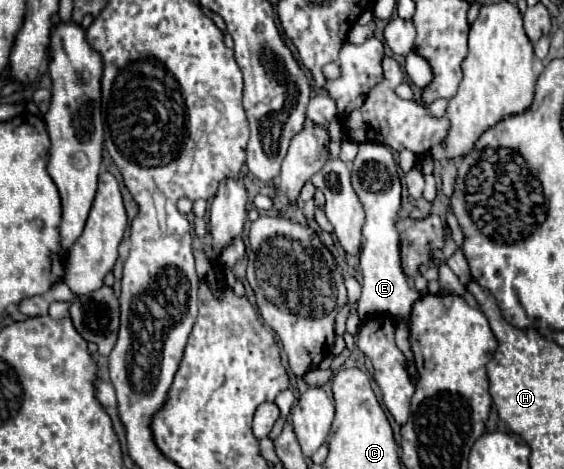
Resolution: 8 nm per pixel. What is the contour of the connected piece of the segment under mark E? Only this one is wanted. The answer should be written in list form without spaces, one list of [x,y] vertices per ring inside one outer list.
[[[361,143],[359,153],[353,161],[351,173],[353,189],[365,209],[363,225],[363,249],[361,249],[361,273],[363,273],[363,295],[359,299],[359,321],[367,321],[369,315],[409,315],[413,303],[421,297],[419,291],[411,289],[401,269],[399,259],[399,233],[395,229],[395,217],[401,205],[401,183],[397,177],[397,165],[391,149],[381,143]]]

